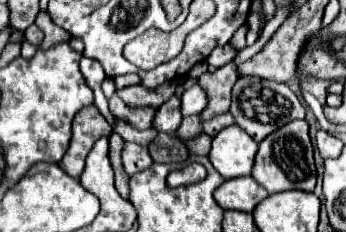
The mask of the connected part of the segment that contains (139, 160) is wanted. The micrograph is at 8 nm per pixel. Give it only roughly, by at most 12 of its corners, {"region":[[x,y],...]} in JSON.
{"region":[[125,143],[123,167],[135,175],[151,165],[149,151]]}

